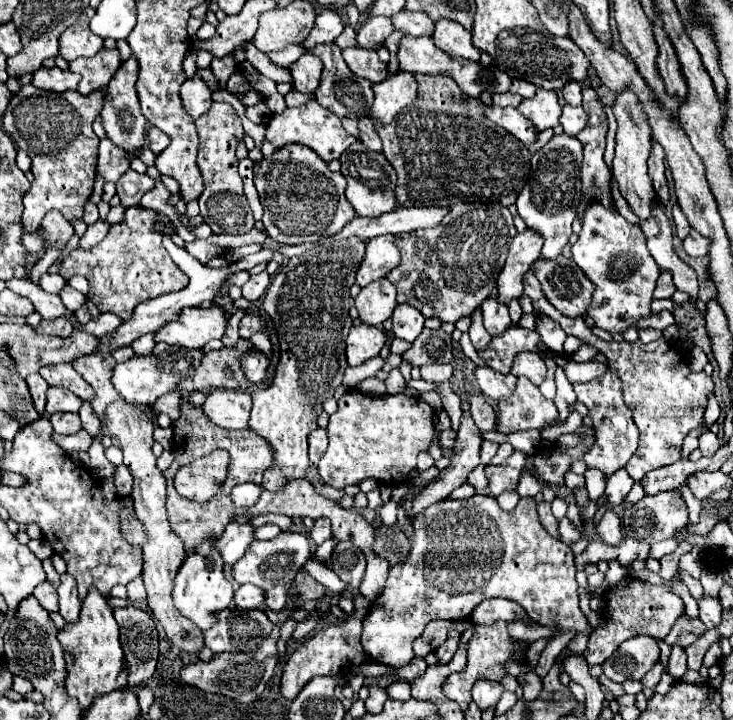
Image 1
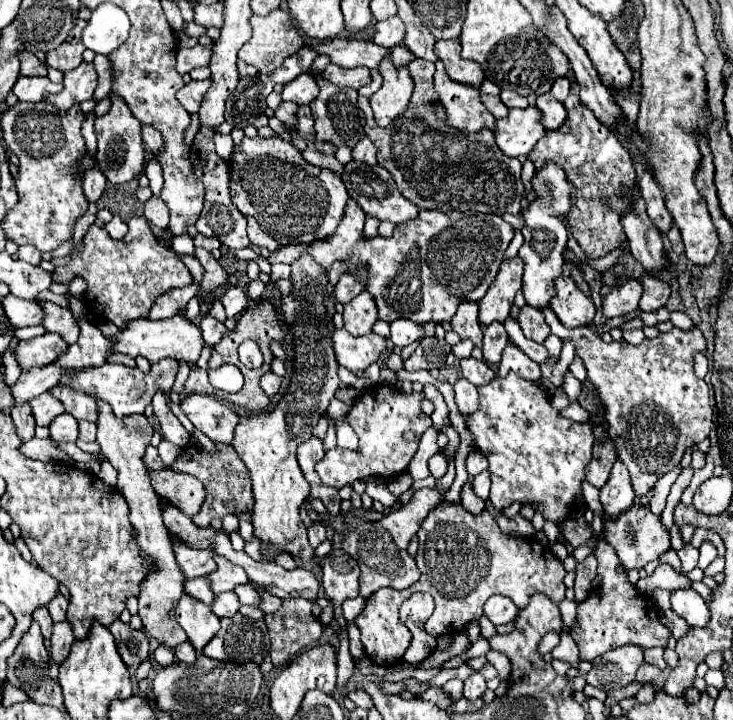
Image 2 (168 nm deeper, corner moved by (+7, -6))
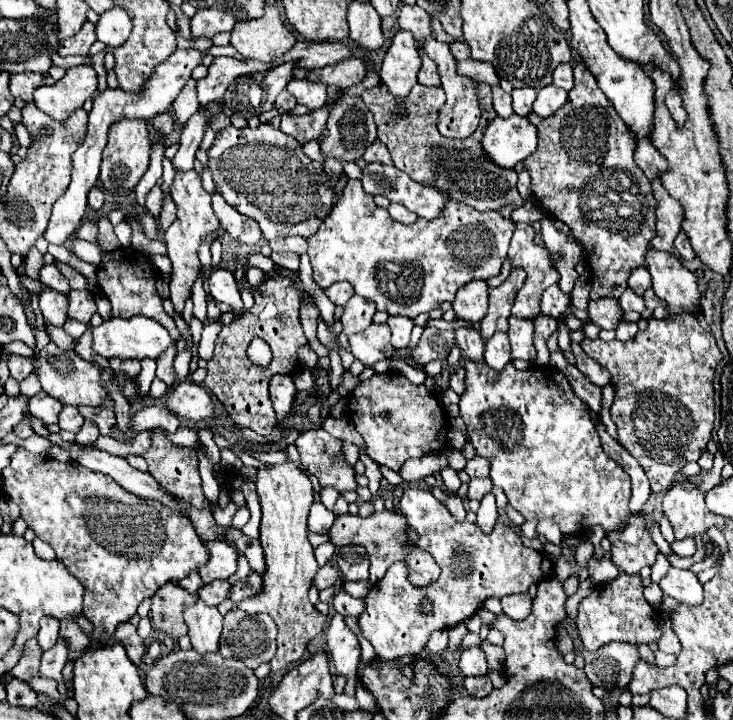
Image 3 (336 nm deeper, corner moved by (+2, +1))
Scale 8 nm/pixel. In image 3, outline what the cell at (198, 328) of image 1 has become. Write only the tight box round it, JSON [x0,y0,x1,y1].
[93,317,171,359]

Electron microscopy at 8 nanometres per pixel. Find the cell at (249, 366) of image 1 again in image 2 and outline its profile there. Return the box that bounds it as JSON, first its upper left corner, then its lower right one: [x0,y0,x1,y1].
[260,372,280,396]

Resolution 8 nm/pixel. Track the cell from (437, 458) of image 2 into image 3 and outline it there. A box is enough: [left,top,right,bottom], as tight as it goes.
[441,467,461,493]

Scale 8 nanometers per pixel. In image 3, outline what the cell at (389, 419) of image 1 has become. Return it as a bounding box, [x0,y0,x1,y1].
[349,373,447,471]

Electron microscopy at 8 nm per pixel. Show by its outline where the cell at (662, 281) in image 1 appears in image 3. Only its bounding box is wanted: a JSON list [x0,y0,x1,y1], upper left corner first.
[627,267,651,295]

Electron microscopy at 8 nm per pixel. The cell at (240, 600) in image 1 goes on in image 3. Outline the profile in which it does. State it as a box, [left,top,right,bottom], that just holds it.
[197,581,231,607]

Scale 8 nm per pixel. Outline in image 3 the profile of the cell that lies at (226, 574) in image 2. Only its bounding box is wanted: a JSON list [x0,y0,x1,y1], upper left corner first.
[197,541,237,583]

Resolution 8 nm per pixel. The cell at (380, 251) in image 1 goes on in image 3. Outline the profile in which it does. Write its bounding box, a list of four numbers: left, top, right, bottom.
[325,281,353,307]

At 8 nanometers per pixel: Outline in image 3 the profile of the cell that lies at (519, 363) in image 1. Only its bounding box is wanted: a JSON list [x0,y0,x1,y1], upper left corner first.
[509,317,535,361]

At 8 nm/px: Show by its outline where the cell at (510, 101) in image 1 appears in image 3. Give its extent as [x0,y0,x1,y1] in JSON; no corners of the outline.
[493,85,513,117]

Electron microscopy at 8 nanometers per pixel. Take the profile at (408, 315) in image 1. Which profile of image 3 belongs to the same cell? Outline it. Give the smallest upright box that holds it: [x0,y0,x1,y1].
[387,317,413,347]

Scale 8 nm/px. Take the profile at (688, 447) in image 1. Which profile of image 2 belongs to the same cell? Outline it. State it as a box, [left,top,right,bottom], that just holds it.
[648,466,682,514]

